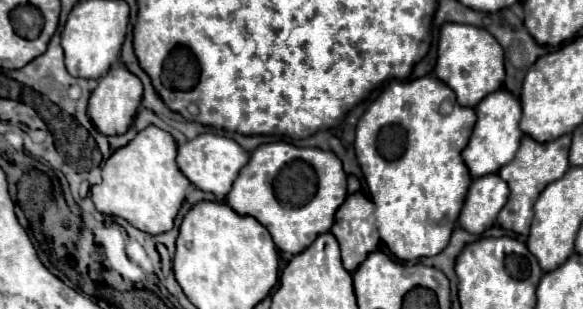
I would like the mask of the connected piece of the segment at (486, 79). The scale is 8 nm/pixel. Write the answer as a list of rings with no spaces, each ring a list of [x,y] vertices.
[[[447,22],[441,26],[439,52],[437,52],[435,76],[443,80],[457,96],[459,104],[475,108],[483,96],[499,90],[504,84],[505,66],[503,48],[485,28],[469,24]]]

